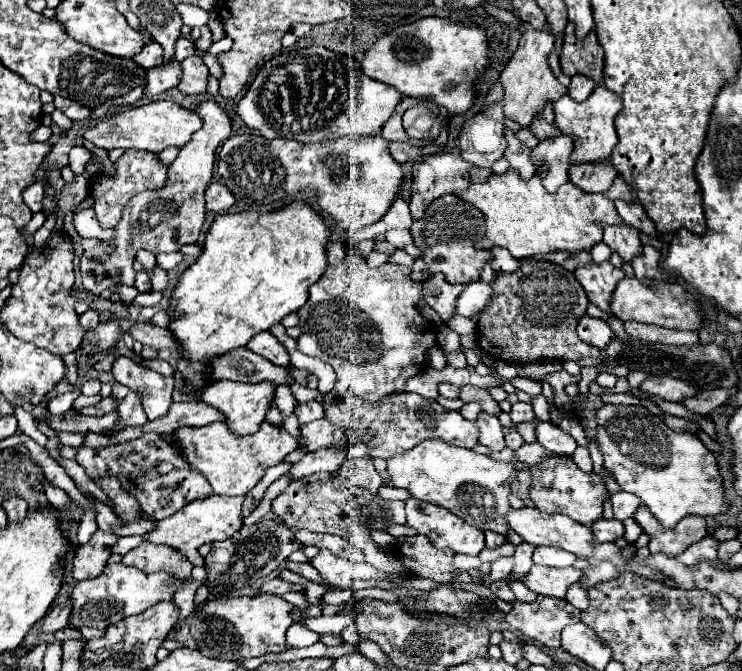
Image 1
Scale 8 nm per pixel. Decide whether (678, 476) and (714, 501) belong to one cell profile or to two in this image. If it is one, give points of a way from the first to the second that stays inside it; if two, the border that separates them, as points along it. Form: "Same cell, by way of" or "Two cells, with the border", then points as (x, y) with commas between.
Same cell, by way of (700, 481), (711, 491)

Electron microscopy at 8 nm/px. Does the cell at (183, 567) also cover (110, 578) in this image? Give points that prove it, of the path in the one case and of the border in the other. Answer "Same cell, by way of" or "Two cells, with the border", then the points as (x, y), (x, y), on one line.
Two cells, with the border (123, 562), (125, 565), (133, 566), (144, 572), (163, 572), (173, 576), (176, 580), (186, 580)

